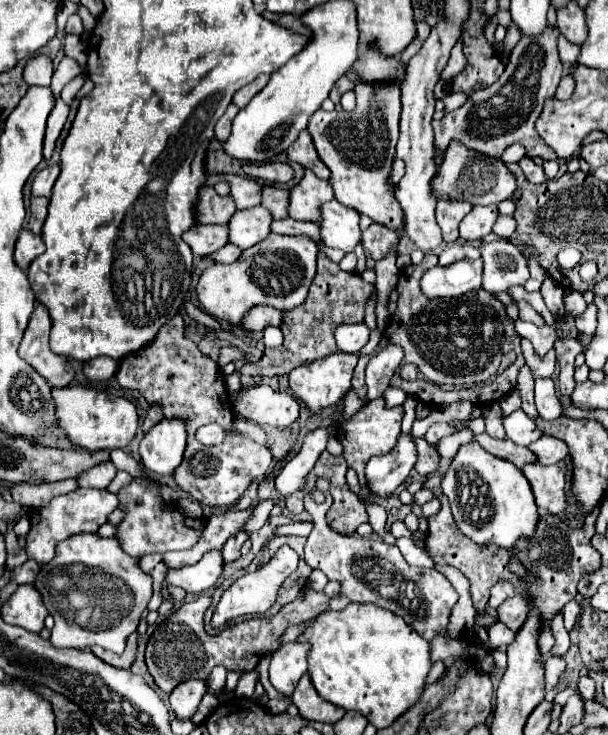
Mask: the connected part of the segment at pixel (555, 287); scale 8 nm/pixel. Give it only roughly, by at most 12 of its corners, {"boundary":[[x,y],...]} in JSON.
{"boundary":[[550,277],[540,289],[546,307],[556,315],[564,315],[562,287]]}

